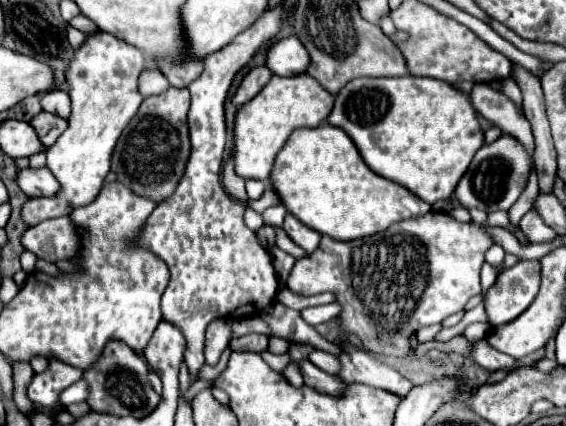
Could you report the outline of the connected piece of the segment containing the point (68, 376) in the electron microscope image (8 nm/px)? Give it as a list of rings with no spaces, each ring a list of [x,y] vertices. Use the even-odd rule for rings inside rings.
[[[47,359],[47,361],[49,361],[49,367],[43,373],[33,377],[27,389],[27,395],[33,403],[39,403],[47,409],[55,409],[59,403],[59,393],[65,387],[79,381],[83,371],[79,367],[71,367],[57,359]]]

